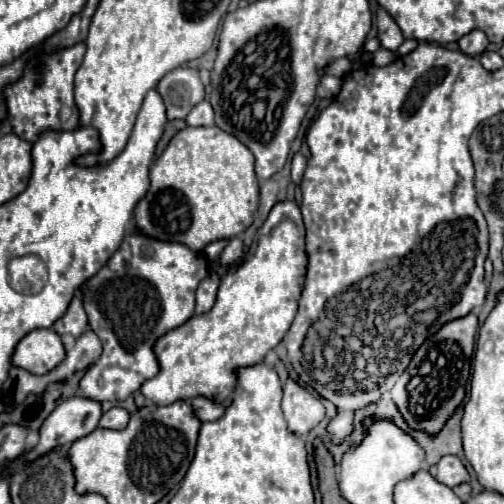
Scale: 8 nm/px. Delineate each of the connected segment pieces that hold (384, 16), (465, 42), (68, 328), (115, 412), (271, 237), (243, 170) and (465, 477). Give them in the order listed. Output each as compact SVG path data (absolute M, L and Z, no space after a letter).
M378 8L376 16L378 16L378 40L380 40L380 46L386 48L386 50L396 52L400 48L400 44L404 42L404 36L402 36L398 24L390 18L390 14L384 8Z
M472 30L470 34L466 34L458 40L458 46L468 56L480 56L488 46L488 38L482 30Z
M74 296L66 314L60 320L56 320L54 330L58 330L58 334L72 334L74 338L78 338L86 328L86 324L88 320L86 320L86 310L82 308L82 298Z
M114 406L106 414L102 414L100 426L102 428L110 428L110 430L122 430L122 428L128 426L128 420L130 420L130 414L124 408Z
M280 202L258 230L242 262L228 268L220 282L216 304L202 316L166 332L154 344L160 372L140 386L144 398L158 406L206 396L216 404L228 400L236 386L236 368L264 360L288 332L304 286L306 252L304 222L296 202Z
M216 126L180 130L166 150L150 166L150 188L134 208L136 230L162 242L186 244L194 252L202 252L214 240L228 240L242 234L252 224L252 212L258 204L258 182L254 174L252 152L234 136Z
M444 456L436 464L436 480L454 488L462 482L470 482L470 474L458 456Z

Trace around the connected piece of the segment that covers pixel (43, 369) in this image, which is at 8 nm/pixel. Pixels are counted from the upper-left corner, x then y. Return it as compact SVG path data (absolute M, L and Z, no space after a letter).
M44 328L44 330L32 330L18 342L12 356L12 366L42 376L54 370L64 358L66 350L60 336L52 328Z

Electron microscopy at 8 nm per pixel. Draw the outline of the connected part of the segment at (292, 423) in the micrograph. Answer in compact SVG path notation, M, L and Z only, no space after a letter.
M288 378L284 384L282 410L288 428L300 436L308 434L324 418L322 402L292 378Z

